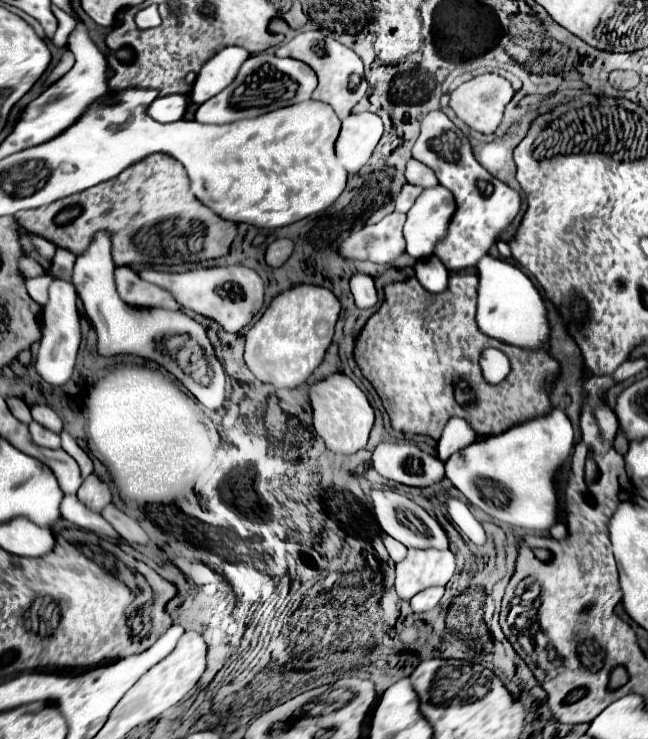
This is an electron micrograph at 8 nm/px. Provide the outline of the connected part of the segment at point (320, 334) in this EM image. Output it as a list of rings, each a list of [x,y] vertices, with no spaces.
[[[301,284],[281,292],[247,332],[245,364],[261,382],[269,382],[277,388],[295,388],[305,384],[323,362],[323,356],[333,342],[339,312],[341,304],[327,288]]]

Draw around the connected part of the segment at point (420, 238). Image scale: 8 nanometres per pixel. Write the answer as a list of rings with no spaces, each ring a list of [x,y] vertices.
[[[443,186],[425,188],[421,192],[413,208],[407,212],[407,222],[403,228],[409,256],[421,260],[433,254],[435,244],[445,240],[455,206],[453,194]]]

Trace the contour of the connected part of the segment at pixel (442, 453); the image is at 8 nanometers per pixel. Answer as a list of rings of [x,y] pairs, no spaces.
[[[451,418],[443,430],[443,436],[439,440],[439,458],[447,460],[451,454],[455,454],[457,450],[473,444],[477,440],[477,434],[473,432],[473,428],[461,420],[461,418]]]

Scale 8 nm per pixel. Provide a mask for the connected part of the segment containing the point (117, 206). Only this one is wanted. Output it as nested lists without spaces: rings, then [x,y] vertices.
[[[151,154],[145,160],[129,166],[123,174],[113,180],[107,180],[91,190],[79,192],[75,196],[53,202],[45,208],[37,210],[21,210],[15,214],[15,220],[27,232],[49,238],[55,246],[71,250],[79,256],[91,242],[91,236],[101,228],[111,228],[113,236],[113,258],[117,266],[125,264],[147,264],[147,266],[171,266],[171,264],[197,264],[203,260],[213,260],[229,254],[231,242],[237,234],[237,222],[229,222],[213,214],[207,206],[203,206],[189,190],[189,178],[185,168],[175,158],[167,154]]]

